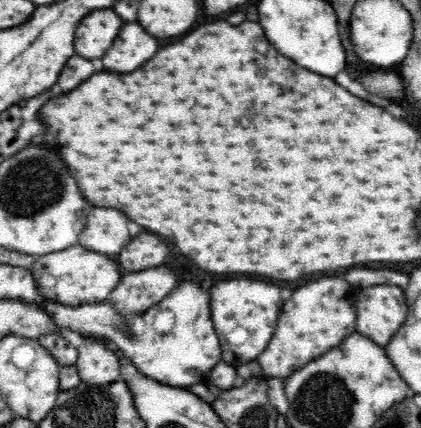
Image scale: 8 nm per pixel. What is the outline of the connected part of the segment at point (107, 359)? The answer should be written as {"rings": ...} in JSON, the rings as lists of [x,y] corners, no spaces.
{"rings":[[[84,338],[77,350],[79,354],[75,366],[81,382],[106,386],[121,380],[119,359],[98,339]]]}

